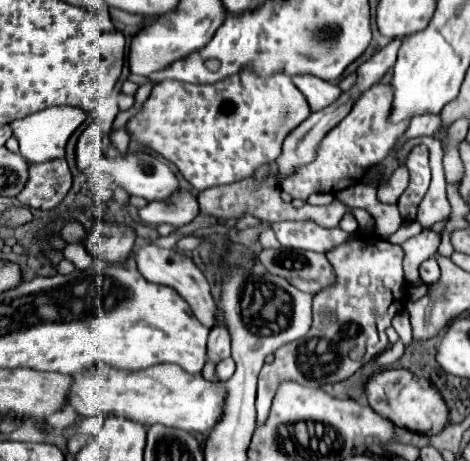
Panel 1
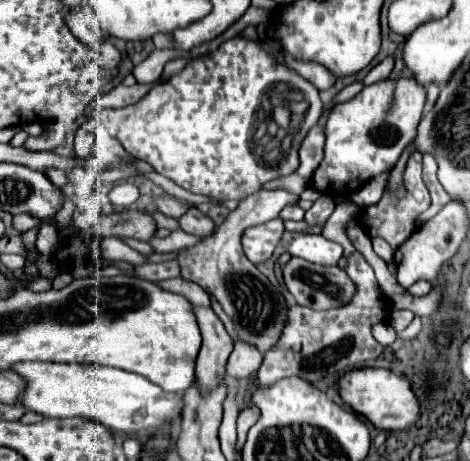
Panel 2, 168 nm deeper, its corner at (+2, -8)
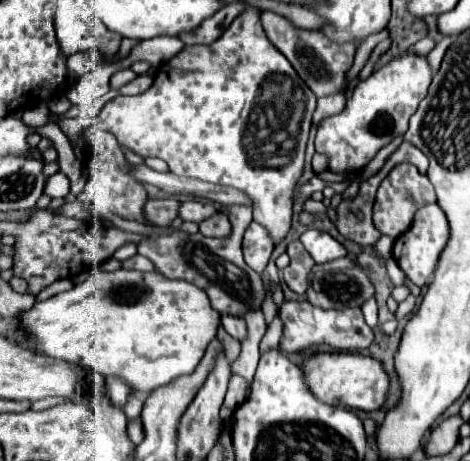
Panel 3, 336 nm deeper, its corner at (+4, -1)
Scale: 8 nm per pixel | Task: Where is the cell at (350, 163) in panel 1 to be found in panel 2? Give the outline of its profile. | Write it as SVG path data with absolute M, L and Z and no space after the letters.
M414 78L382 80L366 86L352 100L336 104L324 126L324 160L312 176L314 188L332 198L350 198L374 176L390 170L402 150L414 140L424 104L426 88Z

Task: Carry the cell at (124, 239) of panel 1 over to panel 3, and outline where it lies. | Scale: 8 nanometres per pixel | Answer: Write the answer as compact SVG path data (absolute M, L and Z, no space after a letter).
M150 199L144 205L144 217L152 225L166 227L178 217L178 205L176 199Z

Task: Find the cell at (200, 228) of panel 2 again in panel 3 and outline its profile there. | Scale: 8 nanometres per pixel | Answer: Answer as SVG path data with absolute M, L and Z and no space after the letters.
M218 211L212 217L200 221L200 233L206 237L226 237L230 233L230 221L222 211Z

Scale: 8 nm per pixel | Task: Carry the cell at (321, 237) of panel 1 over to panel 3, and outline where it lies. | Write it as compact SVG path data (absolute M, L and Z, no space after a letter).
M312 227L306 229L300 235L300 243L316 263L326 263L346 255L344 245L340 245L334 237L330 237L326 231L320 231L320 229L312 229Z

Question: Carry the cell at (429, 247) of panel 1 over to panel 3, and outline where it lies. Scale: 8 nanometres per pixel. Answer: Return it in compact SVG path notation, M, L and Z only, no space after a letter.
M432 203L432 205L424 205L422 209L418 209L410 229L406 233L402 233L396 241L394 241L394 247L392 247L392 255L396 259L396 263L400 265L400 269L404 271L404 275L418 287L424 287L426 283L430 283L432 275L434 275L434 269L436 269L436 263L440 259L440 253L444 251L446 243L450 239L450 227L448 227L448 221L446 221L446 215L444 211L440 209L438 203Z

